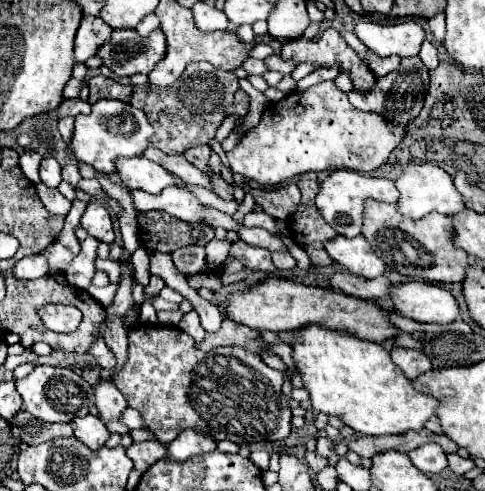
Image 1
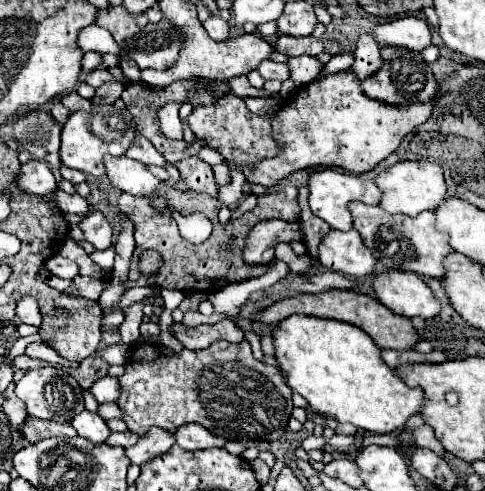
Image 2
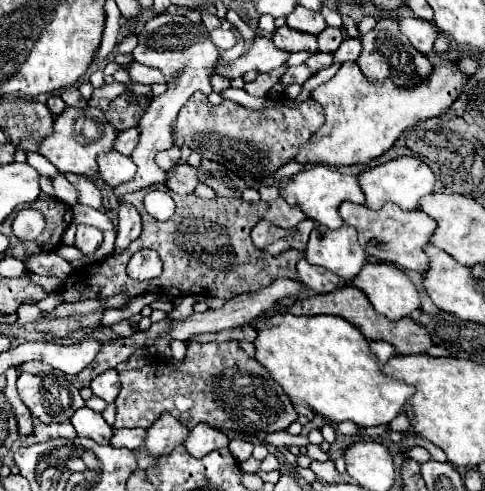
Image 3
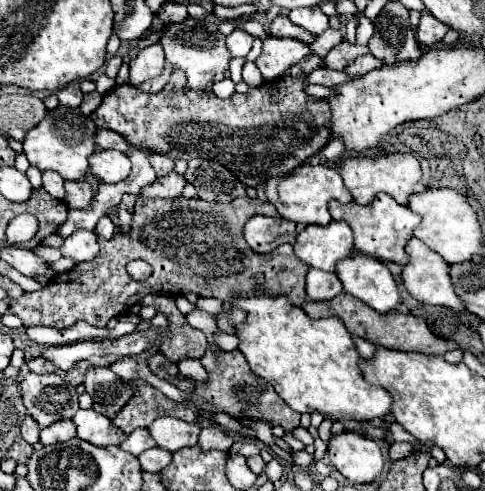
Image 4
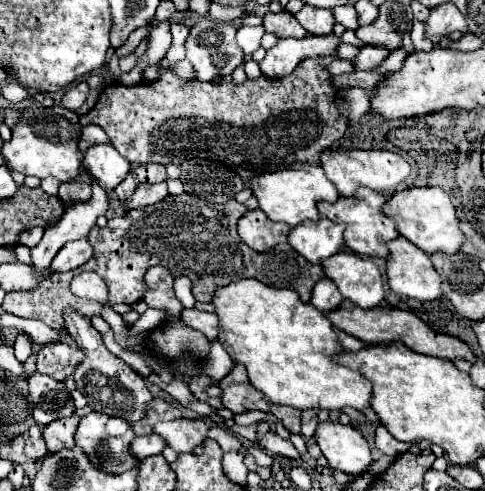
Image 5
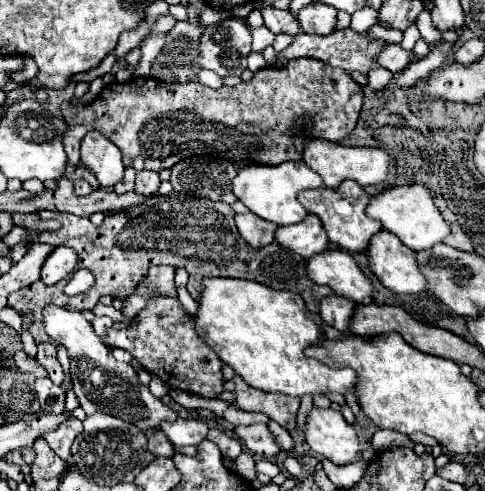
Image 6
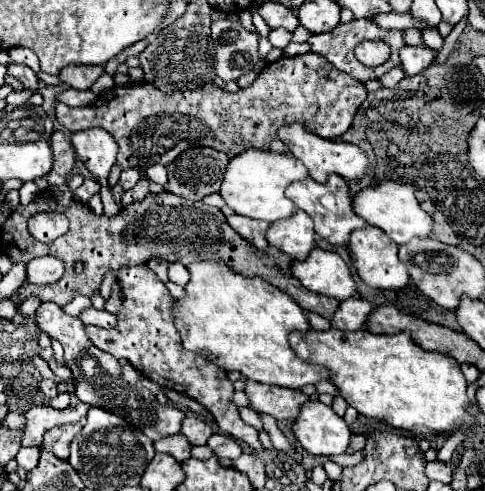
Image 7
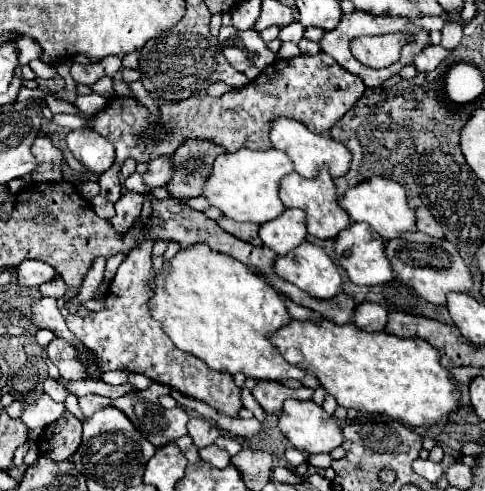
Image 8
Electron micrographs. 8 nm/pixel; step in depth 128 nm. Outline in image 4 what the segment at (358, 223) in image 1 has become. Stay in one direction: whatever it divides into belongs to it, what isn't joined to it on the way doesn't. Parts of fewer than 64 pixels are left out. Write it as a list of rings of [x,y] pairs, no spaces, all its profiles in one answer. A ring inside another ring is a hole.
[[[302,164],[294,172],[278,178],[268,178],[266,180],[266,198],[270,204],[276,206],[278,214],[284,220],[290,222],[302,222],[302,224],[320,224],[326,226],[330,222],[330,212],[328,212],[328,200],[338,200],[342,204],[352,202],[350,192],[344,188],[344,182],[340,174],[334,168],[328,166],[312,166],[312,164]]]

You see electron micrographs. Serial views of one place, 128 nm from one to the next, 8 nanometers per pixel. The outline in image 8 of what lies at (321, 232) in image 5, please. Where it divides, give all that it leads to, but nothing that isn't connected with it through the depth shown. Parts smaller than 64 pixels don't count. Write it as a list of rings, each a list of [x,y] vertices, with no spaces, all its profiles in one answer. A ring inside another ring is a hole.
[[[286,208],[276,220],[260,224],[260,240],[264,246],[272,248],[278,256],[288,254],[300,242],[306,240],[306,224],[304,224],[304,210],[300,208]]]

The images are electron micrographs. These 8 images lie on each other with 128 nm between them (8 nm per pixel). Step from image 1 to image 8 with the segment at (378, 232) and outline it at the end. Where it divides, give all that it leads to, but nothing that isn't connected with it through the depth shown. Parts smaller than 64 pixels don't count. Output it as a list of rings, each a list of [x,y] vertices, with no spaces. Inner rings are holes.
[[[320,170],[318,176],[314,176],[310,180],[292,172],[280,180],[278,196],[286,208],[302,208],[306,212],[308,234],[312,234],[316,238],[336,238],[336,234],[350,224],[350,216],[338,206],[338,194],[334,190],[336,190],[334,182],[332,182],[330,174],[324,170]]]

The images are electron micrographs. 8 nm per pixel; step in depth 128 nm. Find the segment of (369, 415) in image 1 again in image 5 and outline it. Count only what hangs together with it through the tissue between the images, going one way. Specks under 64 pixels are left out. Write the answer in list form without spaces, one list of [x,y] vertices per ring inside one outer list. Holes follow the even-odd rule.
[[[236,280],[228,286],[218,288],[210,304],[214,304],[214,312],[220,320],[216,340],[230,354],[234,364],[246,366],[250,384],[274,404],[286,404],[298,410],[340,410],[344,406],[364,410],[370,406],[372,384],[360,372],[332,364],[332,356],[342,350],[336,340],[336,330],[320,310],[316,310],[312,304],[304,304],[298,292],[290,288],[270,288],[258,280]]]

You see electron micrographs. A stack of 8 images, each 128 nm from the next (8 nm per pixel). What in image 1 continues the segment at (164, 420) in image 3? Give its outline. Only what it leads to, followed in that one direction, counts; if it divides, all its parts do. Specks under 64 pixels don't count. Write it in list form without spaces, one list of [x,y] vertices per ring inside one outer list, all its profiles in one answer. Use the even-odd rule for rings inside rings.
[[[146,440],[146,442],[134,442],[132,446],[126,448],[126,456],[134,462],[134,468],[144,474],[154,462],[158,462],[160,458],[164,458],[168,452],[168,448],[158,442],[158,440]]]

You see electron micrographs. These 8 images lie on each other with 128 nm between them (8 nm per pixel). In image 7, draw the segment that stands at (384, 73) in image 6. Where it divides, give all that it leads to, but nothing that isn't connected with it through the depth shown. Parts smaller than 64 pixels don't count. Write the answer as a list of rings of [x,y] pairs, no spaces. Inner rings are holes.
[[[392,68],[388,74],[384,74],[380,80],[382,80],[382,84],[386,86],[386,88],[392,88],[392,86],[396,86],[402,78],[406,76],[406,72],[402,70],[402,68]]]

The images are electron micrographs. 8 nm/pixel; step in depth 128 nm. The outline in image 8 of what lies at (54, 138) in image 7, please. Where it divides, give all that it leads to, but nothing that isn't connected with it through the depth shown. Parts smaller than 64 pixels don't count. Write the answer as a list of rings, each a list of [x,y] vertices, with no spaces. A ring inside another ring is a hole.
[[[48,138],[34,140],[32,156],[38,162],[36,172],[30,174],[32,182],[56,182],[62,178],[62,152],[56,146],[52,146]]]

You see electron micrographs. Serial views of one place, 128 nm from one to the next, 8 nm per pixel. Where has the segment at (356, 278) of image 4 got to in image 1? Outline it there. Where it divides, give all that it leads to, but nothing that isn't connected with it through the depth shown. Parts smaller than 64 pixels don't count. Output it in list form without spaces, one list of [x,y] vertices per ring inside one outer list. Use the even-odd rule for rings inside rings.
[[[410,280],[394,284],[390,298],[394,302],[394,310],[398,306],[398,314],[416,322],[450,324],[460,318],[456,298],[448,290],[430,282]]]

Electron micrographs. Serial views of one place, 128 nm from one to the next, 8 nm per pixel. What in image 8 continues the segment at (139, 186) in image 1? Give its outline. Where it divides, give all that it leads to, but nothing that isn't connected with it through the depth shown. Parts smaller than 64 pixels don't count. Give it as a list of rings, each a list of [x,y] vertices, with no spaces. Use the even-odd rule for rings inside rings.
[[[92,128],[72,130],[66,144],[74,158],[94,174],[104,174],[114,164],[114,146]]]

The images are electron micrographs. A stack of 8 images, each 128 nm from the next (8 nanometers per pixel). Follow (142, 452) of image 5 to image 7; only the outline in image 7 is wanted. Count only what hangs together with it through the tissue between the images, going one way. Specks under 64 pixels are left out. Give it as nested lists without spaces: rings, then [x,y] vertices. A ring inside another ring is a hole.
[[[176,434],[176,436],[168,436],[166,440],[154,442],[154,448],[156,448],[156,452],[164,452],[164,454],[174,456],[178,462],[186,462],[190,458],[192,446],[182,434]]]

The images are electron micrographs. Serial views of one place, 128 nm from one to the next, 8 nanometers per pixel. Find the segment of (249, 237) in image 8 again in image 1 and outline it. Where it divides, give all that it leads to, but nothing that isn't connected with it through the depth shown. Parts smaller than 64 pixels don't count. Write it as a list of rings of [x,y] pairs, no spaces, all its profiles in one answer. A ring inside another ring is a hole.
[[[242,240],[234,242],[230,248],[230,256],[240,260],[246,268],[252,270],[260,270],[260,272],[274,272],[274,264],[270,260],[270,252],[266,248],[258,248],[258,246],[250,246]]]

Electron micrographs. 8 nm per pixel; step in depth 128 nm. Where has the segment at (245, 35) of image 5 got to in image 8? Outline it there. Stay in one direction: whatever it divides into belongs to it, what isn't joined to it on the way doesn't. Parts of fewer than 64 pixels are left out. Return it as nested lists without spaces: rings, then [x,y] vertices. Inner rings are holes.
[[[294,20],[294,22],[290,22],[288,26],[282,28],[282,32],[280,32],[278,38],[282,42],[300,42],[304,38],[304,32],[306,32],[306,28],[298,20]]]

